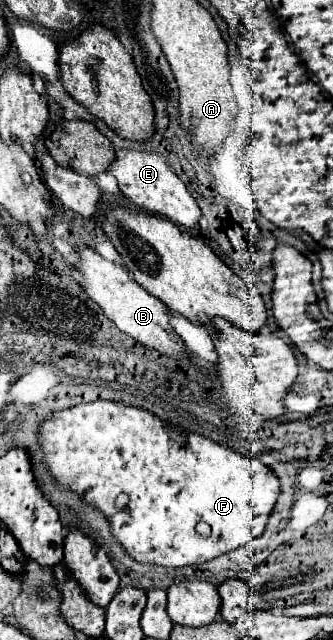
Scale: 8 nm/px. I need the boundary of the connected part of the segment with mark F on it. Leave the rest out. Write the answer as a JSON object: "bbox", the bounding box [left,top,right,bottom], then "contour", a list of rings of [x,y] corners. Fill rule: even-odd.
{"bbox":[39,400,281,568],"contour":[[[97,400],[55,412],[41,424],[39,440],[45,452],[45,464],[55,480],[73,492],[85,494],[87,502],[109,518],[113,534],[127,554],[147,564],[173,568],[203,564],[251,542],[263,534],[281,492],[277,474],[259,460],[243,460],[243,454],[229,446],[201,434],[181,432],[153,412],[131,404]],[[123,494],[129,500],[119,506],[117,498]],[[199,520],[211,526],[211,536],[197,534],[195,524]]]}

